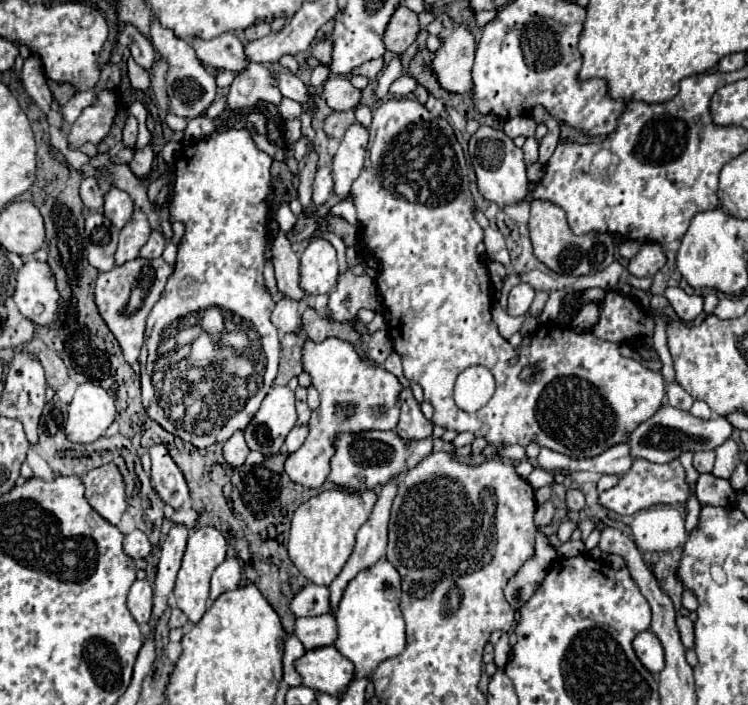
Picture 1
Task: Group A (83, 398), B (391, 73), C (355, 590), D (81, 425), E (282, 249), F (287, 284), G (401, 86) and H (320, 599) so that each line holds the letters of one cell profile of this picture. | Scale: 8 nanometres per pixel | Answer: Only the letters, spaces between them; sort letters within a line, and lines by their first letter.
A D
B
C
E F
G
H

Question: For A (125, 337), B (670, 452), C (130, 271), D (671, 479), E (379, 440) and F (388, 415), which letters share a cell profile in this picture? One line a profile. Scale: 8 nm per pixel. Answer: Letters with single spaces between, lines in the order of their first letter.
A C
B
D
E
F

